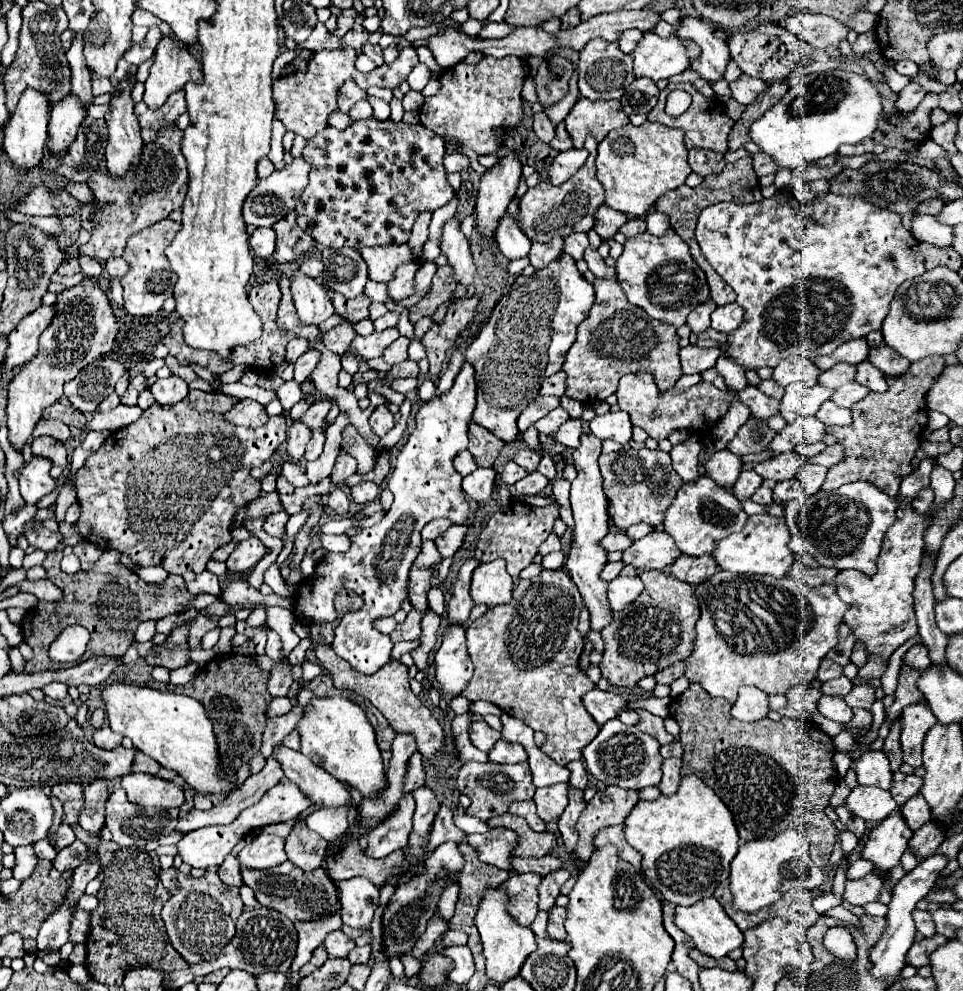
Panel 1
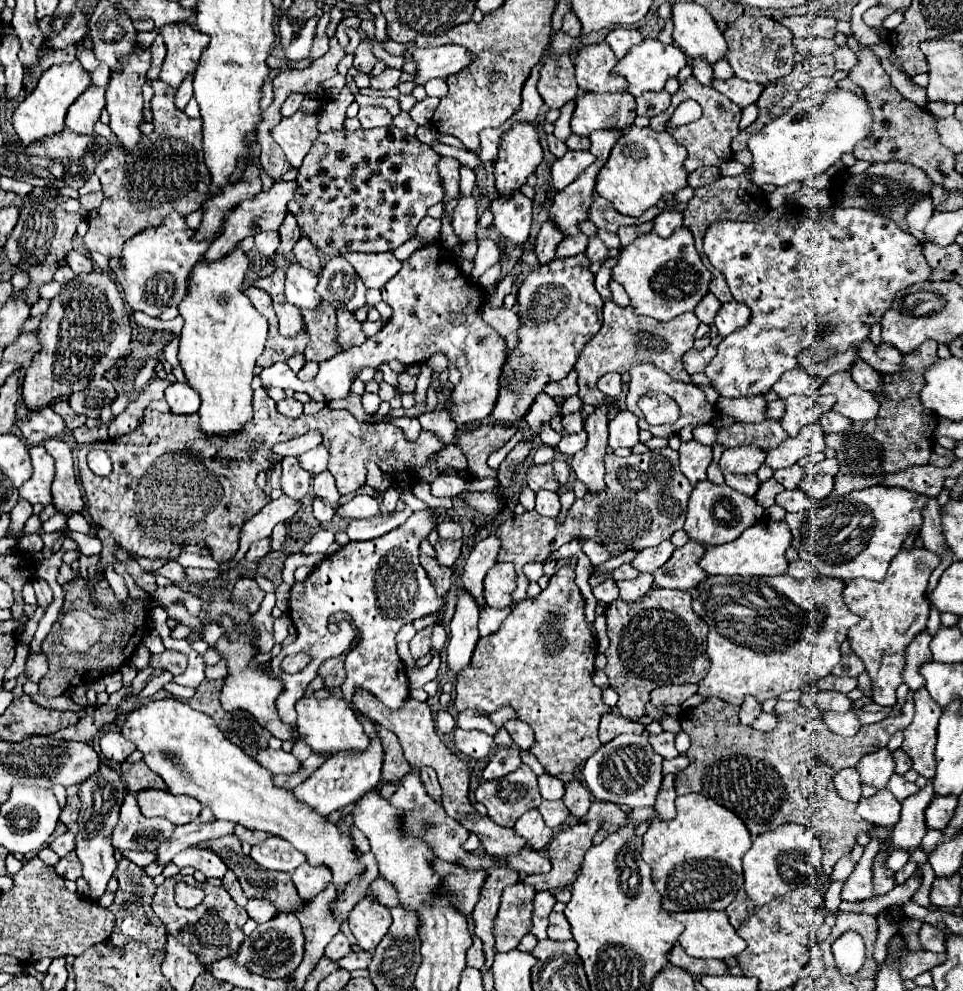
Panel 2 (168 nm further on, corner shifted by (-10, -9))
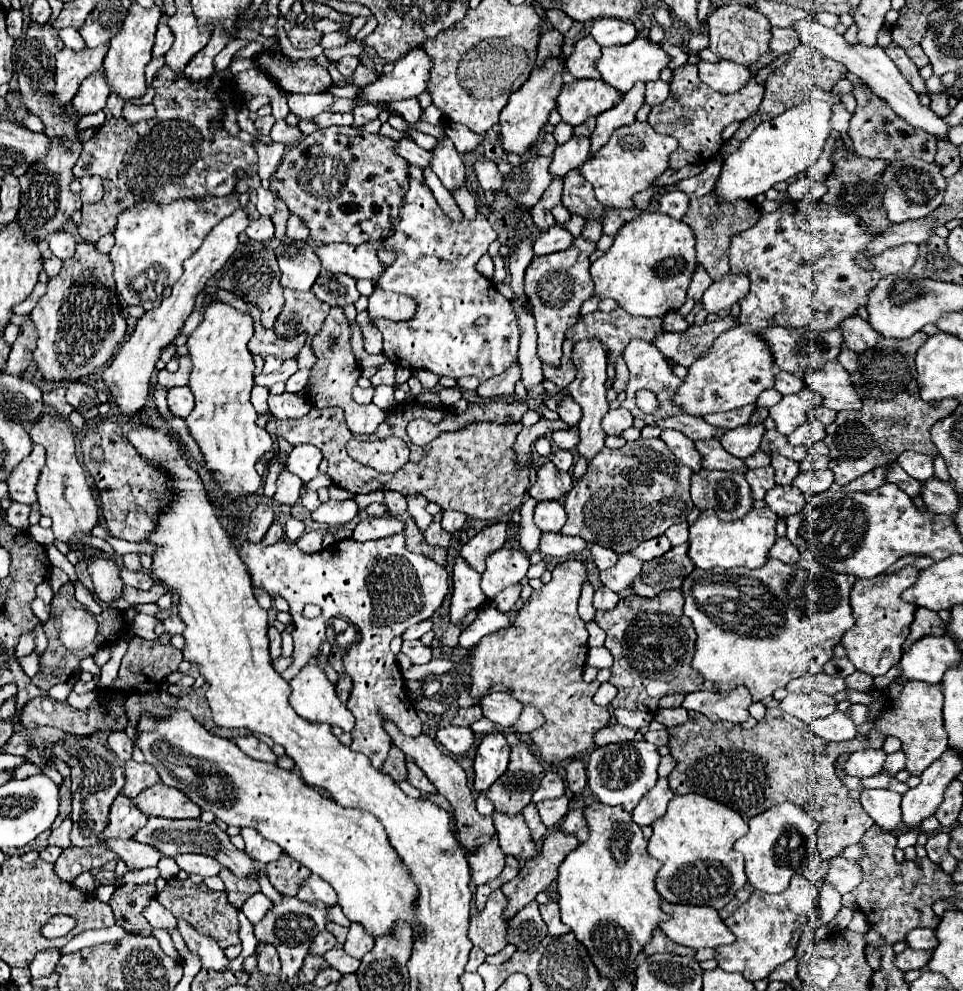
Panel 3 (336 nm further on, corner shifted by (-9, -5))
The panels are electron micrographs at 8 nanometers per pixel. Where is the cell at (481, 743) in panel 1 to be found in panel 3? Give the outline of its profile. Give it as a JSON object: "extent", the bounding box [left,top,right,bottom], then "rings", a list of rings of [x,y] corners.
{"extent":[437,727,473,755],"rings":[[[443,727],[437,731],[439,743],[453,755],[465,753],[473,745],[473,731],[469,727]]]}

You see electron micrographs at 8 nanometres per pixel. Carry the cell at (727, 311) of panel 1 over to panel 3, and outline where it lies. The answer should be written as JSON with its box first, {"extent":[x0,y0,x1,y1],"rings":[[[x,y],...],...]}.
{"extent":[703,273,749,313],"rings":[[[727,273],[723,275],[723,279],[713,281],[709,285],[709,289],[703,293],[703,307],[707,309],[707,313],[717,313],[719,309],[725,307],[733,307],[735,303],[739,303],[749,289],[749,277],[743,273]]]}

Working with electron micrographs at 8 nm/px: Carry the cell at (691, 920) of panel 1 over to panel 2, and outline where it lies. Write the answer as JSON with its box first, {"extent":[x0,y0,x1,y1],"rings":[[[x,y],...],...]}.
{"extent":[672,911,746,959],"rings":[[[688,911],[672,913],[672,917],[686,927],[678,943],[690,957],[726,959],[746,949],[746,941],[728,923],[726,911]]]}

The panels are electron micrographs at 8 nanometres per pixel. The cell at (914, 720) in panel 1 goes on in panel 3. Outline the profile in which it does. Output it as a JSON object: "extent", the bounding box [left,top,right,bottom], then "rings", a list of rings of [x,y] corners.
{"extent":[873,681,947,775],"rings":[[[907,681],[903,685],[899,697],[883,711],[883,715],[873,723],[873,727],[887,737],[901,739],[901,743],[903,743],[901,749],[907,757],[905,769],[911,775],[921,775],[947,749],[947,733],[943,729],[941,685],[927,685],[923,681]]]}

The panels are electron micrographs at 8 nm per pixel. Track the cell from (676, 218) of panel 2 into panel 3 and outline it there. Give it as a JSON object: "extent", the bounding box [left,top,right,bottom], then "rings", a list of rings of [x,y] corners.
{"extent":[659,191,689,219],"rings":[[[667,191],[661,195],[659,203],[661,203],[661,207],[659,207],[661,213],[665,213],[673,219],[681,219],[687,213],[689,197],[683,191]]]}

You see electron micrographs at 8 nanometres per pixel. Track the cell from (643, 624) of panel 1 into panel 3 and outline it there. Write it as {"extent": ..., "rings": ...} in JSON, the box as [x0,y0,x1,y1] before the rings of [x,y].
{"extent":[595,591,717,713],"rings":[[[663,591],[655,599],[641,599],[637,595],[627,595],[623,597],[613,611],[609,613],[597,613],[595,623],[607,633],[605,647],[613,655],[613,665],[611,665],[611,679],[609,683],[617,687],[617,697],[611,701],[611,707],[623,707],[631,711],[647,711],[655,713],[657,703],[661,697],[671,695],[671,693],[693,693],[693,691],[717,691],[715,685],[705,681],[693,667],[693,651],[695,651],[695,631],[691,621],[683,615],[683,593],[681,591]]]}

